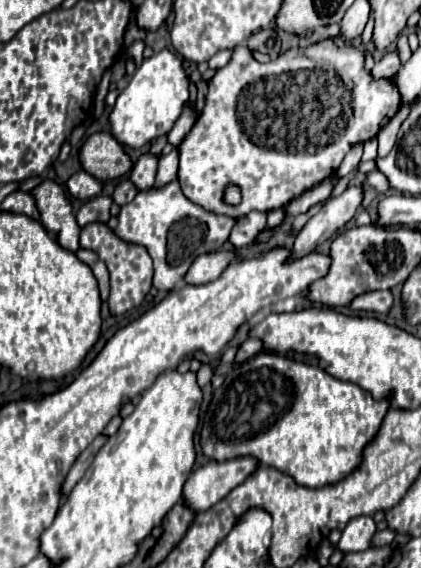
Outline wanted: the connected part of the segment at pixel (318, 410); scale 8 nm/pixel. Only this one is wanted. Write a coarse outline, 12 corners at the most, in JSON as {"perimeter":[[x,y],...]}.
{"perimeter":[[260,352],[202,418],[218,462],[300,486],[362,464],[390,398]]}

